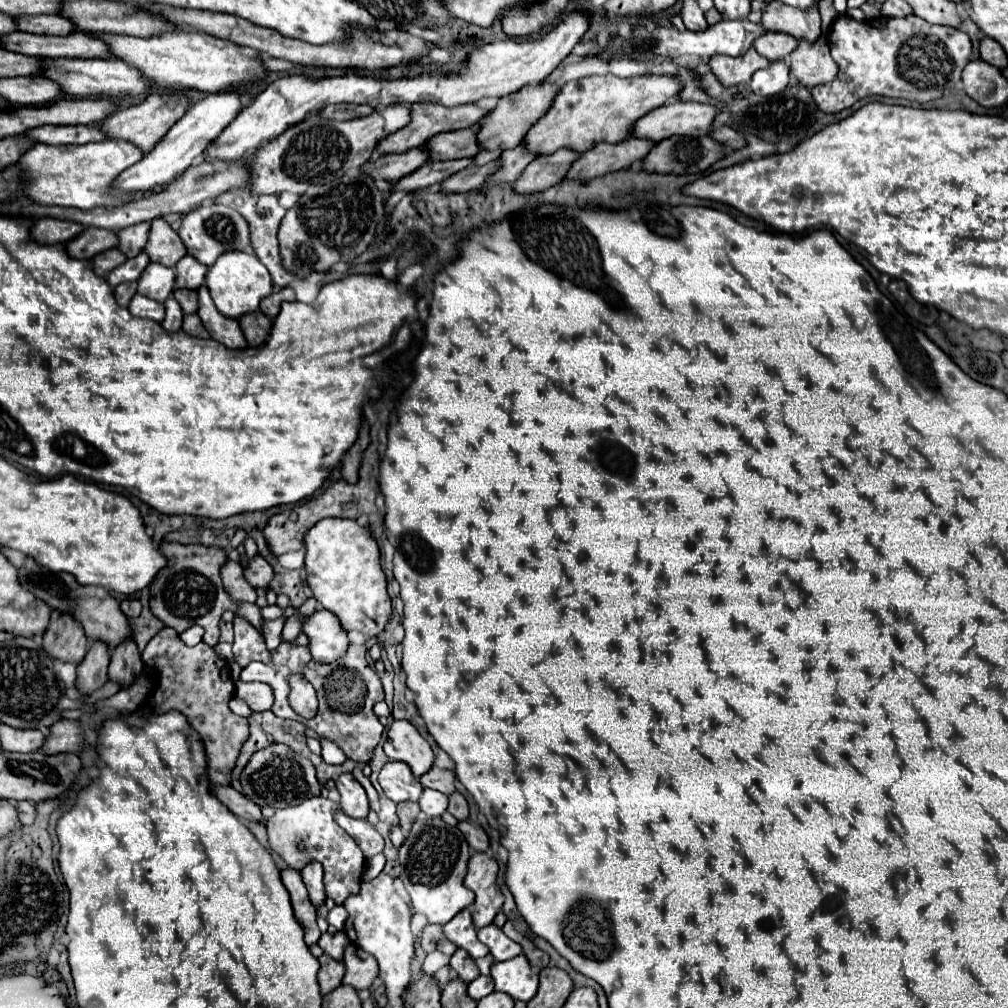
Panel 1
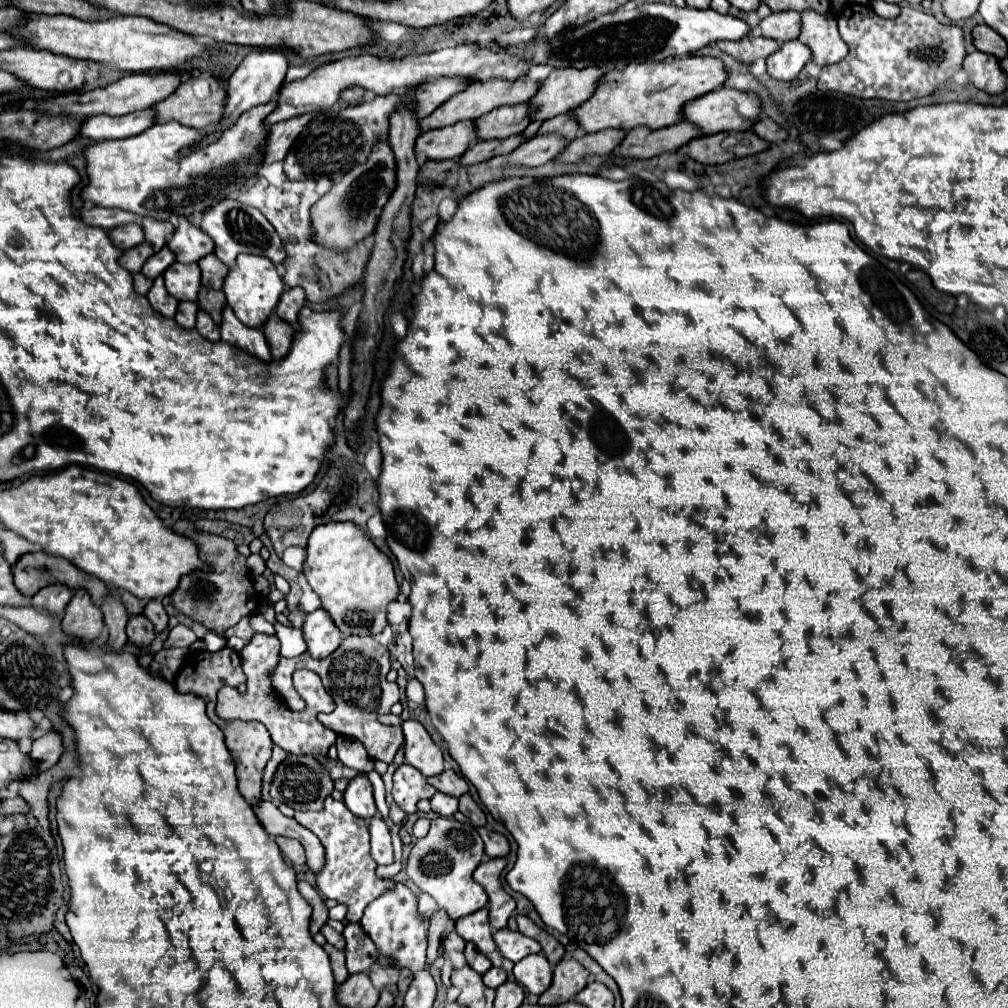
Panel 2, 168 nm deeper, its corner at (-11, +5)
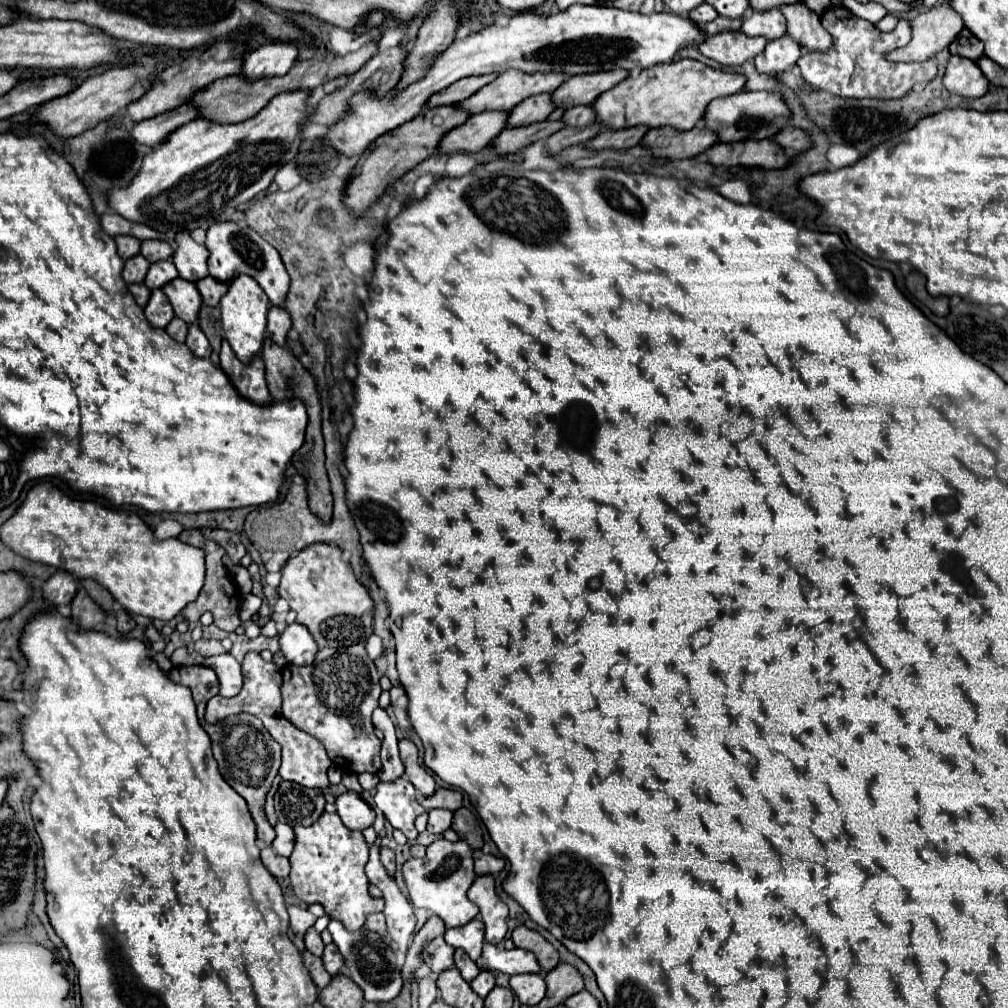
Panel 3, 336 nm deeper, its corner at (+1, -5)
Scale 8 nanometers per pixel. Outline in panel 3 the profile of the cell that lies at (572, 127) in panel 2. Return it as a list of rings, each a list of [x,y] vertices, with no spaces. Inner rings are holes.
[[[587,104],[573,106],[565,112],[567,126],[587,126],[593,120],[595,120],[595,110],[593,110],[593,106],[587,106]]]

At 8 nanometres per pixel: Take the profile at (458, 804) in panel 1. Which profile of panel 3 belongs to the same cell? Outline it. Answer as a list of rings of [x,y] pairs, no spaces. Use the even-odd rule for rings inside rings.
[[[461,808],[461,810],[455,812],[455,818],[453,818],[453,826],[451,828],[471,848],[481,848],[483,846],[483,830],[479,826],[479,820],[467,808]]]

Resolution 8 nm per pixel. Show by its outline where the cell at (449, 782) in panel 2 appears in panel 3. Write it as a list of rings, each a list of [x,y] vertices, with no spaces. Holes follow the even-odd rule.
[[[437,790],[431,796],[417,796],[417,802],[425,808],[425,810],[433,810],[433,808],[447,808],[451,812],[459,810],[463,806],[463,794],[457,790]]]

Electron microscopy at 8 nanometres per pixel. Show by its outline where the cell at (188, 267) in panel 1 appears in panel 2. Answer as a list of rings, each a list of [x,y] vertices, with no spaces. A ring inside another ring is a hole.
[[[215,254],[203,256],[197,264],[201,268],[201,284],[207,288],[213,288],[213,290],[221,290],[223,278],[229,272],[229,268],[225,264],[221,264],[221,260],[217,260]]]

